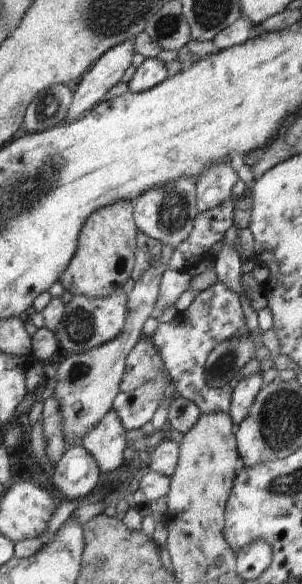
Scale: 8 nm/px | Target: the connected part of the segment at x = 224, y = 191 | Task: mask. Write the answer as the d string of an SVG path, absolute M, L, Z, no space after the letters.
M222 163L221 165L213 165L207 167L197 179L196 182L196 209L198 212L215 208L227 200L231 195L231 188L238 181L237 171L231 167L231 163Z

